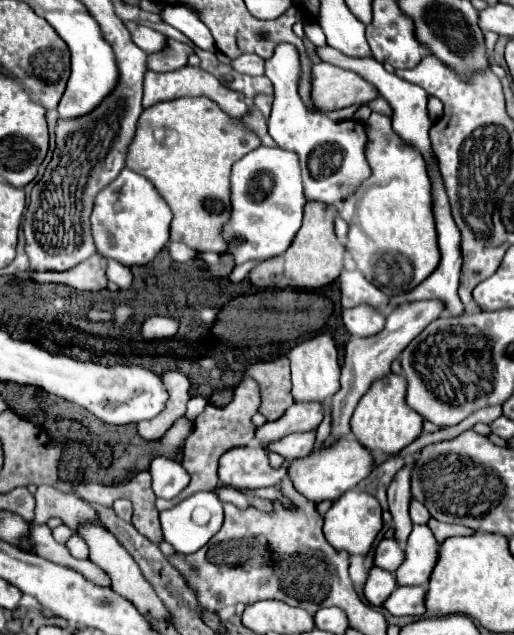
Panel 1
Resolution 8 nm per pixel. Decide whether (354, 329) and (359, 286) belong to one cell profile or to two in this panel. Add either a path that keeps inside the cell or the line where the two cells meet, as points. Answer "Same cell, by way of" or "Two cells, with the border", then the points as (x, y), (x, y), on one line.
Two cells, with the border (343, 309), (353, 308), (356, 307), (358, 304), (364, 303), (371, 304), (374, 308), (377, 309), (386, 310)

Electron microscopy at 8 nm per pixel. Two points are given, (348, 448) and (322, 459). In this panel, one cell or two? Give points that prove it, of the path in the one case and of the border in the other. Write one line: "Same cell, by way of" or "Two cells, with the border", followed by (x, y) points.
Same cell, by way of (335, 454)

